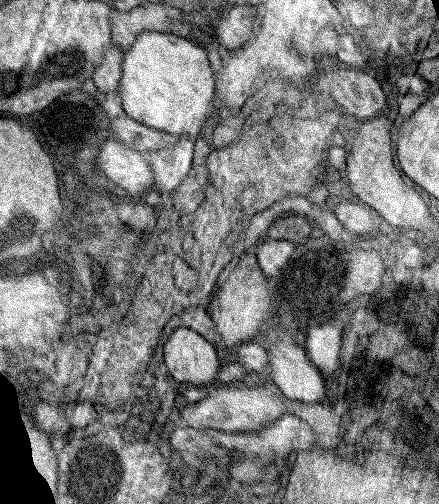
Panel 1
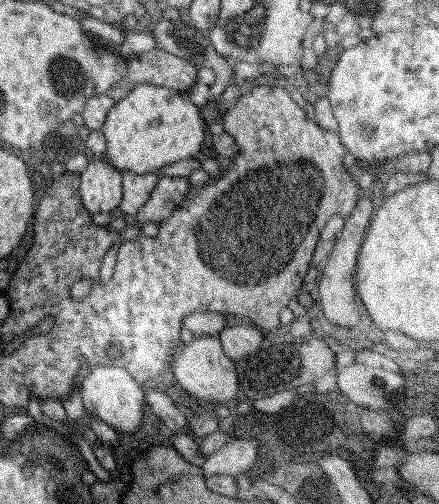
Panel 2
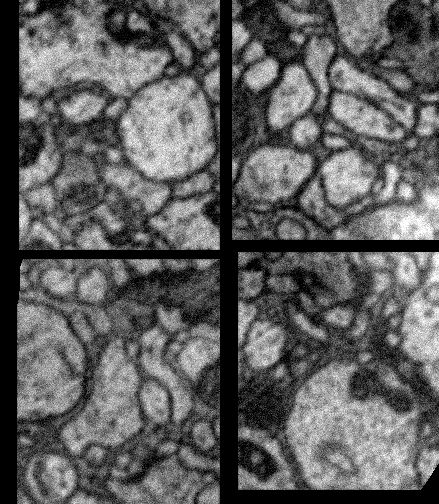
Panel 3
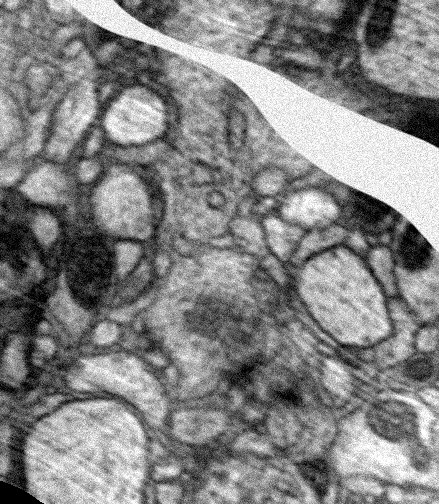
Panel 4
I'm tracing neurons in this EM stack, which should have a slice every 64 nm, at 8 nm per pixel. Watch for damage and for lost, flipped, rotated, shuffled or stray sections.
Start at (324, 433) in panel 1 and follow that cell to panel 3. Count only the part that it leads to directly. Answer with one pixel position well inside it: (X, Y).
(317, 52)

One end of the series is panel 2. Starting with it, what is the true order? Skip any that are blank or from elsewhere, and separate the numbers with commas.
2, 4, 1, 3

